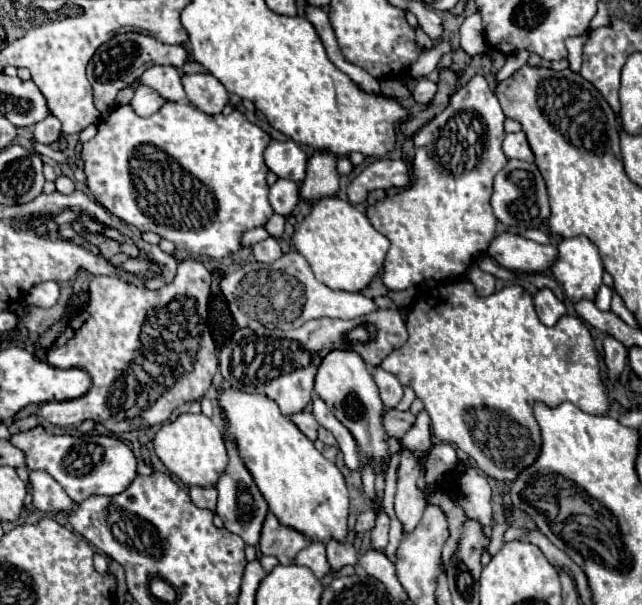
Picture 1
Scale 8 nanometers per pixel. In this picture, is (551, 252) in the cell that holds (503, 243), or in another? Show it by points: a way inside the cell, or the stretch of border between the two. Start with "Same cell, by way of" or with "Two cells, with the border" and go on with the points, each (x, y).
Same cell, by way of (523, 254), (549, 258)

